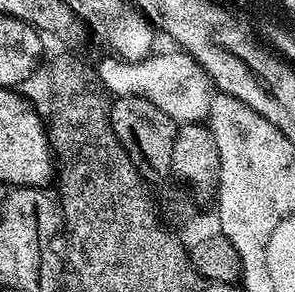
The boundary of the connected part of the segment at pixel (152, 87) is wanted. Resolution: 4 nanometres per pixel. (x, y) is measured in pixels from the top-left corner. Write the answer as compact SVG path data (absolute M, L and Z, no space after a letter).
M178 49L153 53L139 62L105 55L96 71L107 91L115 97L139 96L168 113L177 123L196 123L207 119L213 87L204 69L190 54Z

